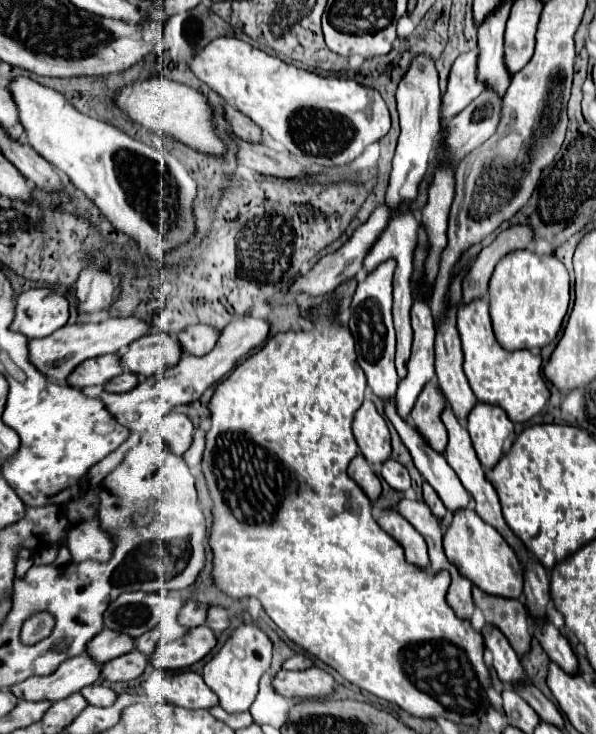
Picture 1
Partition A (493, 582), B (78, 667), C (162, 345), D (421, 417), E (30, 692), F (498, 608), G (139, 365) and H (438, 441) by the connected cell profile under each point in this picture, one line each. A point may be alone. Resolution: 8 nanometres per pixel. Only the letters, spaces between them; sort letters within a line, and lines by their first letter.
A
B E
C G
D H
F

